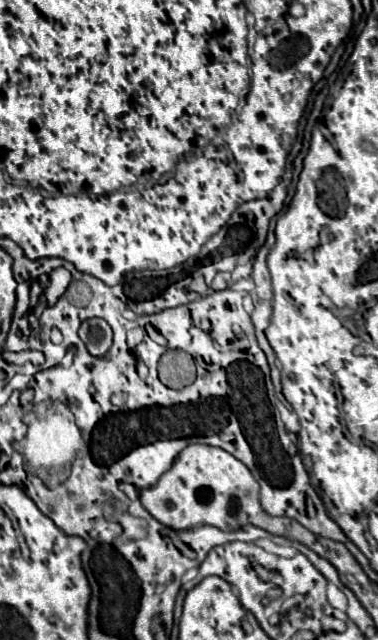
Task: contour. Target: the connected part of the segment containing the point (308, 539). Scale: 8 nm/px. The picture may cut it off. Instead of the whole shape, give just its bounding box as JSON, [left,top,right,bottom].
[139,445,327,557]

